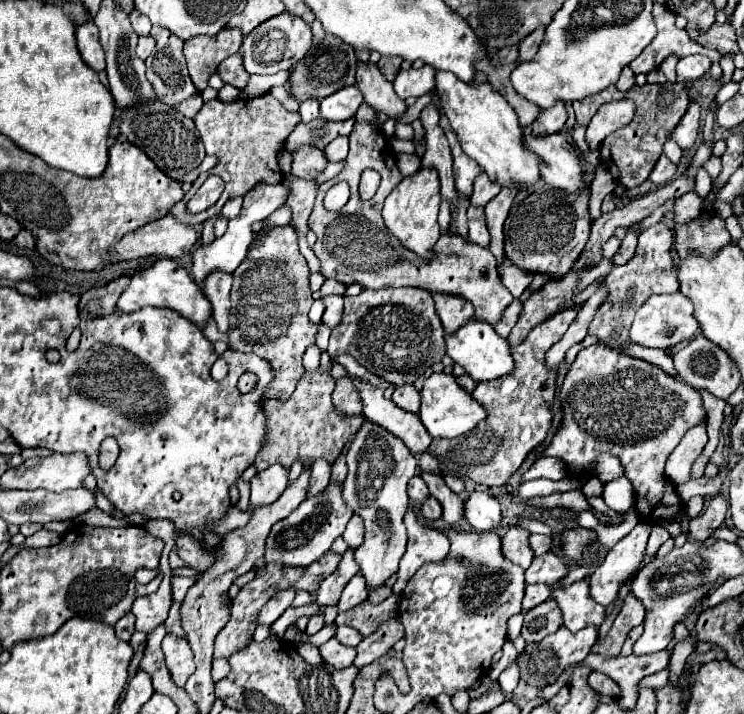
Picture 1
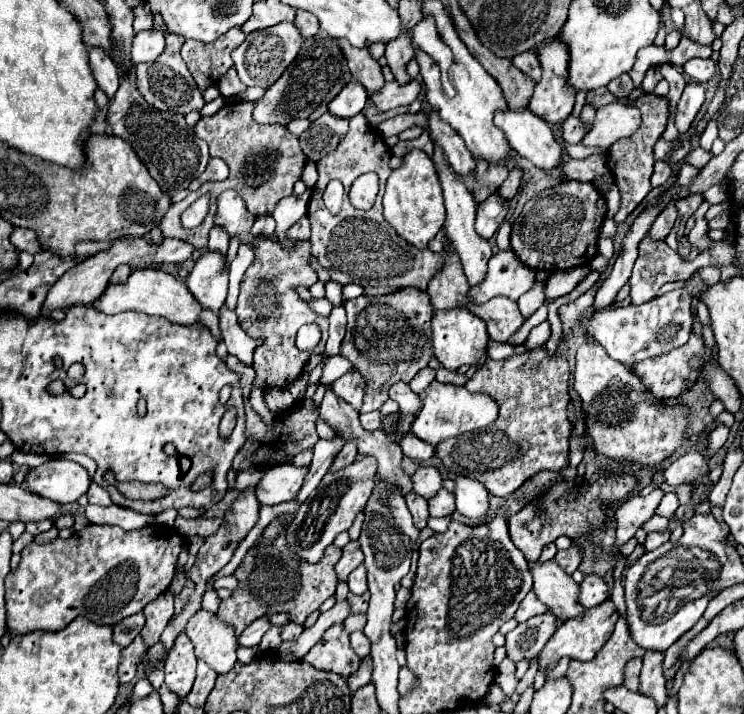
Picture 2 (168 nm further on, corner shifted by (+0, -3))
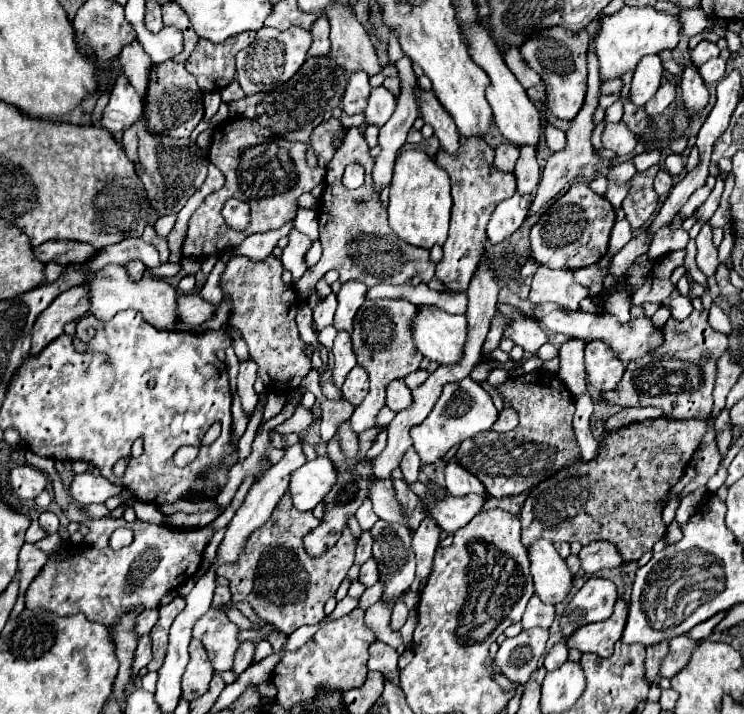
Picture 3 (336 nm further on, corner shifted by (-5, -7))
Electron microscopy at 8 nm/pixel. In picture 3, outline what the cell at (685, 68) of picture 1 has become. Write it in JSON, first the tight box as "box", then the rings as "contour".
{"box":[698,56,726,84],"contour":[[[718,56],[718,58],[712,58],[706,64],[702,64],[698,70],[700,70],[700,74],[702,74],[702,78],[704,78],[706,84],[714,84],[714,82],[720,82],[724,78],[726,62]]]}

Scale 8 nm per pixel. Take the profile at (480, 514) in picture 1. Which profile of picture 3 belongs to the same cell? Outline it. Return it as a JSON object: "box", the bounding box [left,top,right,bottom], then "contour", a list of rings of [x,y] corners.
{"box":[446,460,484,496],"contour":[[[450,460],[450,464],[446,466],[446,490],[450,496],[468,496],[468,494],[484,494],[484,486],[482,482],[462,470],[454,460]]]}

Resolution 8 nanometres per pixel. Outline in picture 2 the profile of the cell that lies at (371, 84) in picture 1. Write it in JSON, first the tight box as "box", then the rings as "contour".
{"box":[337,40,385,94],"contour":[[[337,40],[337,44],[339,44],[343,56],[347,58],[353,80],[361,82],[369,94],[377,92],[385,84],[385,80],[381,74],[381,66],[377,64],[377,60],[371,58],[369,50],[367,48],[353,48],[347,40]]]}

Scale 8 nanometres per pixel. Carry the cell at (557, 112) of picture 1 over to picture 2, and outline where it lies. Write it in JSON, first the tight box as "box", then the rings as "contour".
{"box":[529,38,575,124],"contour":[[[553,38],[547,44],[541,44],[535,48],[537,52],[537,60],[543,68],[543,78],[541,82],[535,86],[535,92],[531,96],[529,102],[529,110],[533,114],[537,114],[539,118],[543,118],[547,124],[561,124],[573,110],[575,104],[575,94],[573,88],[567,88],[569,84],[565,84],[565,76],[569,76],[567,68],[569,68],[569,48],[565,48],[565,44],[561,44],[561,40]]]}

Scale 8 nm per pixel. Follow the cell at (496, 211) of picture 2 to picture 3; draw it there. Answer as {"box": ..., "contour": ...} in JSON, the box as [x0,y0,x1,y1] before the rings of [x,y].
{"box":[486,194,532,244],"contour":[[[514,194],[512,198],[500,202],[496,206],[496,210],[492,212],[492,218],[490,218],[488,228],[486,228],[488,242],[490,244],[500,244],[510,234],[514,234],[522,226],[524,218],[528,216],[530,202],[532,202],[530,194],[526,194],[526,196]]]}

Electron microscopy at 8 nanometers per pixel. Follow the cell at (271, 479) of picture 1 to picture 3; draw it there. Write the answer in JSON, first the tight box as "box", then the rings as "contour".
{"box":[288,456,336,510],"contour":[[[318,456],[312,462],[306,462],[302,468],[294,470],[288,484],[288,494],[294,508],[312,510],[318,502],[322,502],[334,480],[336,470],[328,456]]]}

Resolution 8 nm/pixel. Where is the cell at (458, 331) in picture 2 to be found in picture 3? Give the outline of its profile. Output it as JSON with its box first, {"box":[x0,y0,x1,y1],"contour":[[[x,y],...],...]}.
{"box":[414,306,468,364],"contour":[[[420,306],[418,320],[414,322],[414,342],[418,344],[418,352],[422,352],[428,360],[438,364],[458,364],[462,360],[462,352],[468,340],[468,322],[466,316],[446,314],[440,308]]]}

